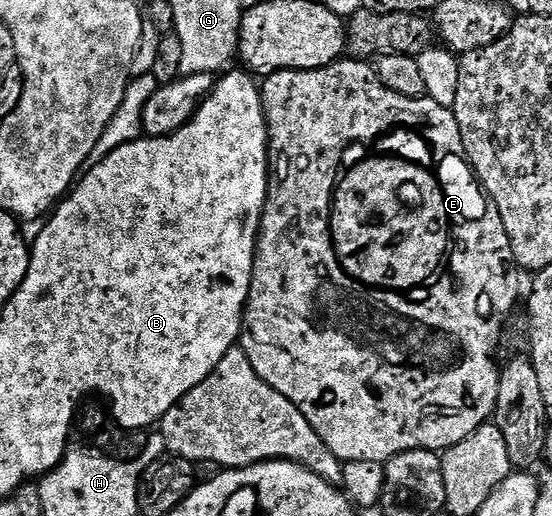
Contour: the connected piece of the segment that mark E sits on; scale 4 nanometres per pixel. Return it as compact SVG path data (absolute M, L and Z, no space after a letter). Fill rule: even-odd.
M344 58L330 64L328 68L314 68L313 70L297 70L288 68L285 72L273 72L262 81L263 113L267 115L267 130L269 133L269 172L273 177L273 187L267 194L267 206L263 209L263 218L259 221L259 239L257 241L257 255L255 257L255 279L251 281L251 299L247 306L246 315L249 317L249 334L241 340L242 347L251 365L261 379L273 390L285 394L305 414L309 426L317 430L321 442L333 450L337 459L344 462L377 462L386 465L397 454L423 448L426 452L442 453L452 448L457 442L469 438L482 424L488 423L495 415L498 402L498 388L500 365L495 365L495 347L499 344L499 335L503 332L503 323L511 316L515 303L519 300L519 275L521 269L515 260L513 246L509 242L509 234L505 234L505 226L501 222L501 214L493 207L485 195L471 164L465 154L464 139L461 138L460 124L451 108L443 107L434 99L426 96L411 99L408 96L397 94L384 86L379 79L378 71L371 68L366 59Z

